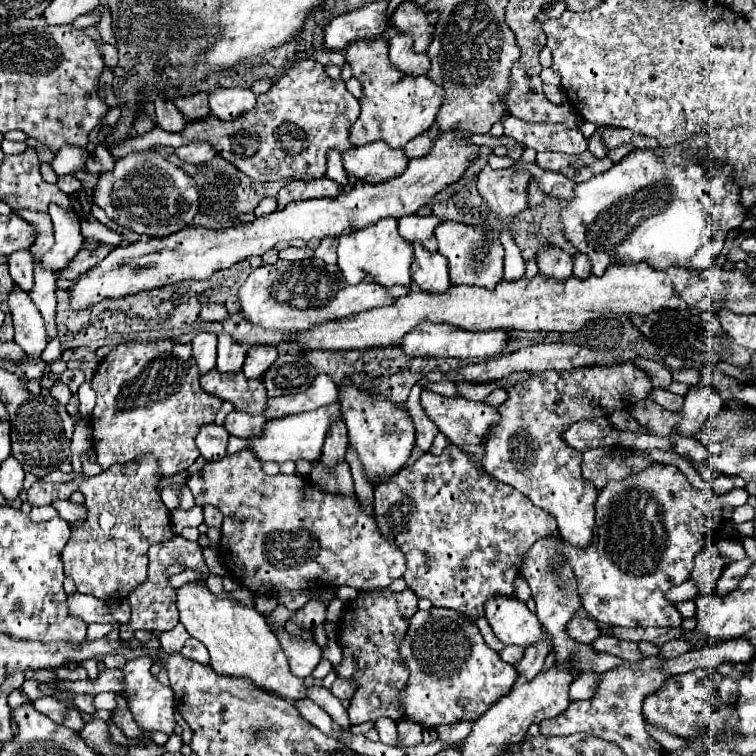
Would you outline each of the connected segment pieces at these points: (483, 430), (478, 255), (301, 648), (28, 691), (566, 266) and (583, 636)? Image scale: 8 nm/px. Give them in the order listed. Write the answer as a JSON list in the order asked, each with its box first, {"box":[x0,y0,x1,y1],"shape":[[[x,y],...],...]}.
[{"box":[421,390,499,462],"shape":[[[423,390],[421,392],[421,406],[425,410],[425,414],[429,416],[429,420],[439,428],[441,434],[445,434],[445,438],[459,446],[463,452],[475,456],[479,462],[483,458],[483,446],[485,446],[485,436],[489,434],[491,426],[495,426],[495,422],[499,422],[499,412],[493,406],[487,406],[485,402],[471,402],[471,400],[463,400],[463,398],[447,398],[441,394],[435,394],[431,390]]]},{"box":[435,222,503,288],"shape":[[[441,222],[435,228],[439,252],[449,260],[451,284],[495,288],[503,278],[503,246],[499,246],[499,232],[491,230],[491,238],[483,226],[467,226],[463,222]]]},{"box":[275,628,322,678],"shape":[[[284,628],[275,633],[289,660],[291,674],[295,674],[299,678],[311,676],[311,672],[315,670],[315,666],[322,659],[321,648],[313,639],[303,640],[297,637],[290,637]]]},{"box":[23,680,53,702],"shape":[[[25,680],[23,692],[25,692],[25,696],[27,696],[31,702],[35,702],[35,700],[39,700],[39,698],[43,698],[43,696],[51,696],[51,694],[53,694],[53,688],[51,688],[51,686],[45,686],[45,684],[39,684],[37,680]]]},{"box":[535,246,573,280],"shape":[[[557,246],[539,248],[535,260],[539,264],[539,274],[543,276],[565,280],[567,276],[573,274],[573,258],[565,250],[559,250]]]},{"box":[567,616,599,644],"shape":[[[577,616],[571,618],[571,622],[567,622],[567,632],[571,634],[571,640],[583,644],[591,644],[599,636],[599,628],[595,626],[593,620],[577,618]]]}]

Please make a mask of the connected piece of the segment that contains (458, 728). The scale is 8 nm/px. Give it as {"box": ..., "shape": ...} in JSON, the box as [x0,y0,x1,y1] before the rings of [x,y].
{"box":[436,720,473,742],"shape":[[[461,720],[461,722],[455,722],[455,724],[449,724],[449,726],[439,726],[436,728],[438,738],[443,742],[459,742],[465,738],[467,730],[471,730],[471,722],[473,720]]]}

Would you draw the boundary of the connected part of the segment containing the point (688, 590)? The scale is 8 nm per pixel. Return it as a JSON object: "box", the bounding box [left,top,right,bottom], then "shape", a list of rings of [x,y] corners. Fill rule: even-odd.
{"box":[669,580,697,604],"shape":[[[689,580],[685,582],[685,584],[679,584],[679,586],[675,586],[671,592],[669,592],[669,600],[673,602],[673,604],[677,604],[677,602],[681,602],[681,600],[691,600],[691,598],[695,598],[697,596],[697,590],[695,590],[695,584],[691,584]]]}

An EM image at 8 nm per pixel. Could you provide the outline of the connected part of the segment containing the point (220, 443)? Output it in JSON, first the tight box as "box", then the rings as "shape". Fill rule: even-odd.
{"box":[195,424,229,462],"shape":[[[207,424],[207,426],[201,426],[195,442],[197,442],[197,448],[201,452],[201,456],[207,460],[207,462],[217,462],[225,456],[227,452],[227,440],[229,440],[229,434],[223,426],[217,426],[217,424]]]}

